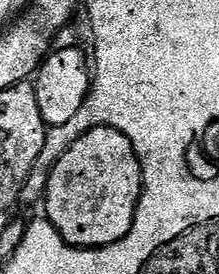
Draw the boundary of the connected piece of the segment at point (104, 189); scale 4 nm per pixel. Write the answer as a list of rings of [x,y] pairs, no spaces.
[[[111,127],[83,130],[49,171],[44,215],[69,247],[107,247],[132,229],[142,196],[142,163],[124,133]]]

